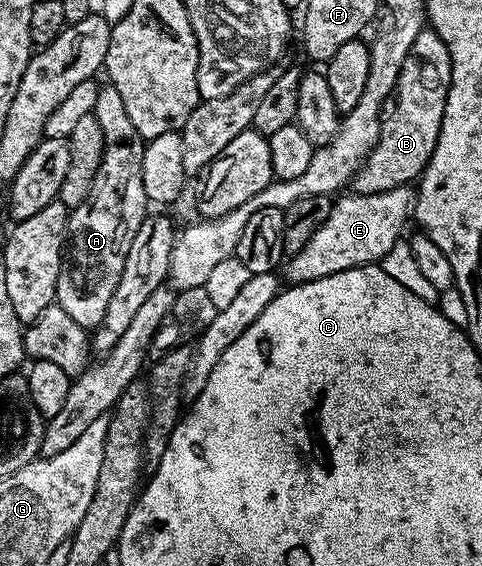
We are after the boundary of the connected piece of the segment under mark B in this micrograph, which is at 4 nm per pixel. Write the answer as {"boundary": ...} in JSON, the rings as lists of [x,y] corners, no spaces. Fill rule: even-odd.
{"boundary":[[[424,29],[417,33],[413,46],[409,48],[409,57],[405,57],[405,65],[401,65],[393,99],[395,108],[391,116],[389,111],[382,120],[378,141],[353,176],[354,194],[383,193],[394,187],[414,184],[418,180],[437,145],[450,84],[449,49],[436,31]]]}

